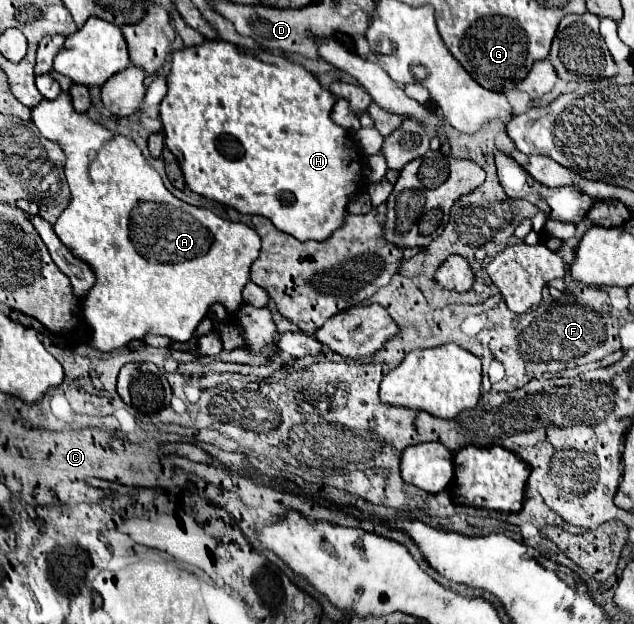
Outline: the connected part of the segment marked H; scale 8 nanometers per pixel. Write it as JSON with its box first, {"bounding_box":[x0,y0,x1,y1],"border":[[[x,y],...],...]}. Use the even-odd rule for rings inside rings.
{"bounding_box":[159,40,367,242],"border":[[[205,40],[199,46],[191,46],[191,48],[173,52],[167,86],[169,86],[167,96],[163,98],[163,102],[159,106],[161,122],[163,122],[163,130],[165,130],[165,144],[177,156],[181,170],[185,174],[185,182],[195,194],[205,196],[215,202],[221,202],[225,206],[231,206],[241,214],[265,216],[277,226],[277,230],[297,238],[299,242],[307,242],[307,240],[323,242],[325,238],[329,238],[335,230],[339,230],[345,224],[345,218],[349,214],[347,206],[353,200],[353,196],[361,190],[361,180],[363,180],[363,188],[367,186],[367,180],[363,174],[365,172],[365,164],[363,164],[365,154],[361,156],[359,144],[355,142],[351,132],[345,132],[345,128],[341,128],[341,126],[337,126],[337,122],[333,122],[331,110],[333,110],[337,98],[329,90],[325,90],[319,84],[319,80],[311,72],[307,72],[301,64],[291,62],[285,56],[275,56],[265,50],[247,50],[247,48],[235,46],[225,40]]]}

